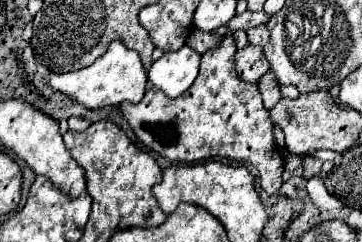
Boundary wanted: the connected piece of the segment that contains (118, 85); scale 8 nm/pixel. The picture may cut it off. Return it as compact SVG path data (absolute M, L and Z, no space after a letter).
M112 41L108 51L98 57L90 67L74 71L74 73L64 73L58 75L50 71L49 83L60 93L68 95L72 101L82 103L88 109L100 109L108 105L120 105L122 101L138 103L144 97L146 91L146 69L142 67L140 55L128 47L124 47L122 41Z

